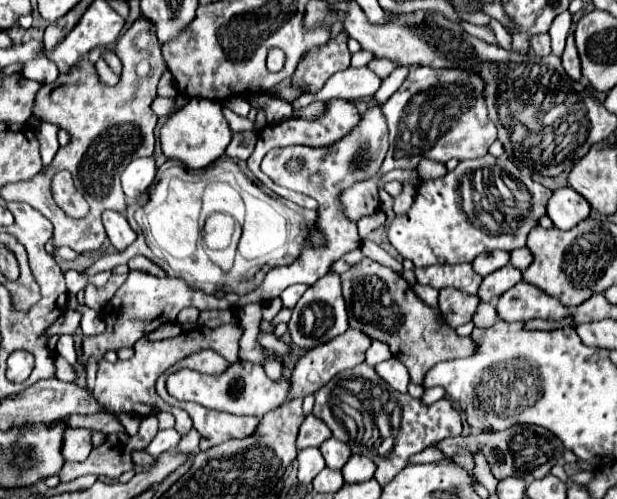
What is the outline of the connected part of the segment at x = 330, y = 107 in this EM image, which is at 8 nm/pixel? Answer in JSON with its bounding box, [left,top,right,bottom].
[247,99,361,209]

